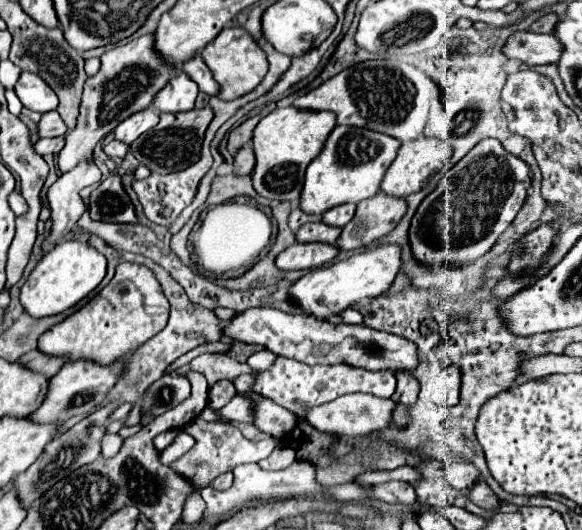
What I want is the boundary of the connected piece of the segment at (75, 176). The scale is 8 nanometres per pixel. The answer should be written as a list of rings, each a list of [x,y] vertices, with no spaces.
[[[80,163],[72,171],[60,175],[58,181],[48,189],[52,229],[40,247],[42,255],[46,255],[60,239],[64,239],[76,227],[82,213],[88,211],[78,193],[86,185],[98,183],[100,177],[102,173],[94,163]]]

